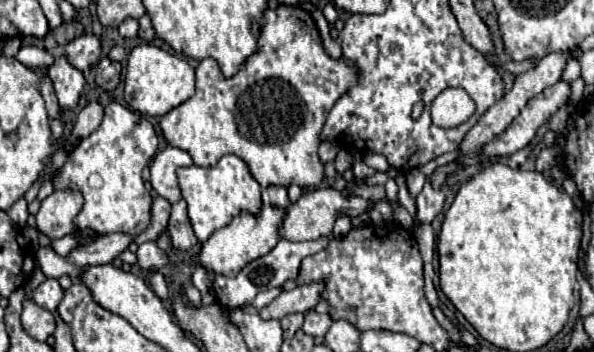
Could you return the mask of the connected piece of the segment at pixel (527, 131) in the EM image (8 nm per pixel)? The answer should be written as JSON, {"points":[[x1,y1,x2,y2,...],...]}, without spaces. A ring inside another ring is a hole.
{"points":[[559,80,559,84,553,84,551,88,545,88,539,96,531,98,525,106,525,110,507,126,507,132,499,134,491,144,485,146,485,156,509,156,521,148,525,148,541,124,549,120,551,114,555,114,561,106,567,104,571,94,571,84,565,80]]}

